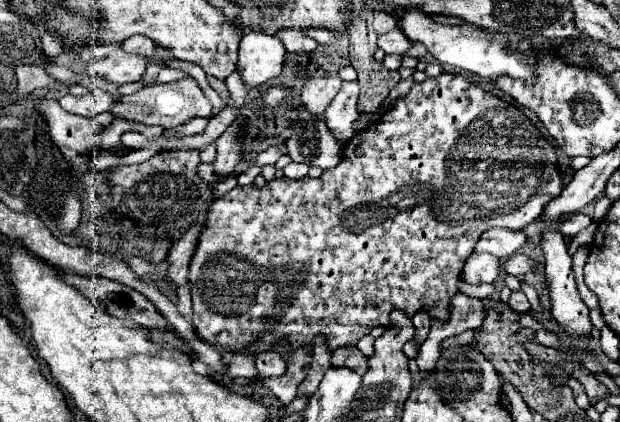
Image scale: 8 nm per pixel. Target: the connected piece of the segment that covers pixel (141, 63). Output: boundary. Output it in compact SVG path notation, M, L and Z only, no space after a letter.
M121 44L107 46L107 50L109 54L93 62L87 68L87 74L99 74L115 84L125 84L125 82L137 82L145 74L151 62L159 66L167 66L167 58L159 56L159 48L153 50L153 58L141 54L129 54L121 48Z

